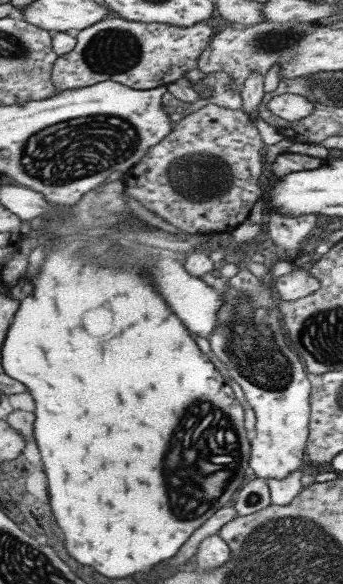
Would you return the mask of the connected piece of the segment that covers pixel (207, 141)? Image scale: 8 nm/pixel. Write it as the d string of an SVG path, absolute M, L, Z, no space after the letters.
M207 104L183 116L164 140L160 140L128 171L123 172L123 191L141 203L148 211L161 217L166 223L187 234L230 234L239 224L247 220L254 201L260 197L258 181L264 175L265 149L256 126L242 110L226 109Z

